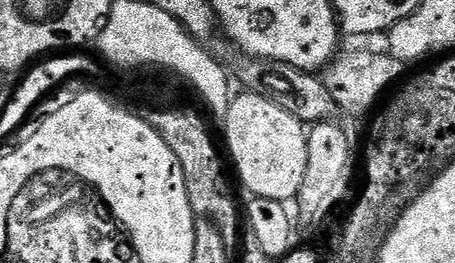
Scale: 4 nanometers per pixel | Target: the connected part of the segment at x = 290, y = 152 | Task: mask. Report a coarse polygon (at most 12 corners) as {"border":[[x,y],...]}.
{"border":[[264,94],[222,118],[253,197],[292,202],[306,178],[306,125]]}

